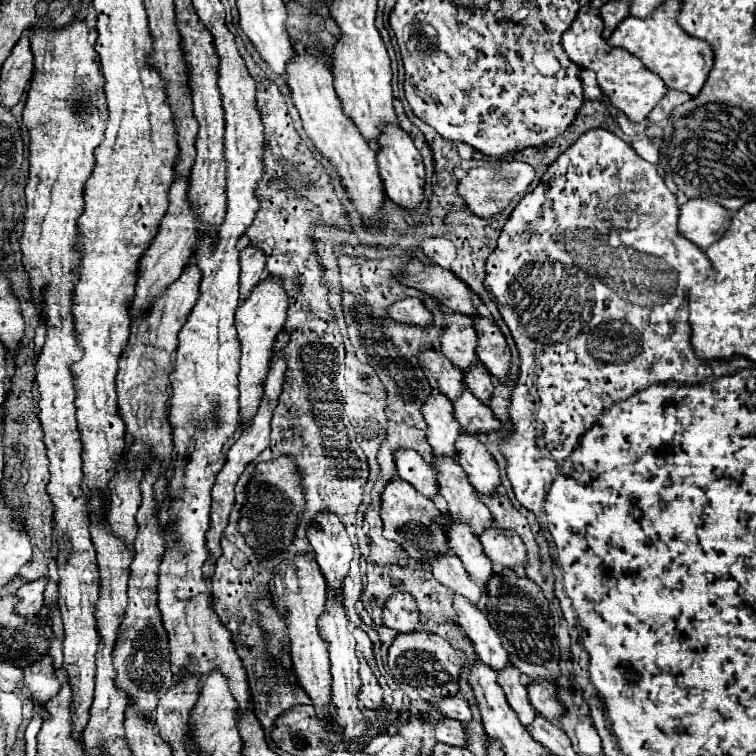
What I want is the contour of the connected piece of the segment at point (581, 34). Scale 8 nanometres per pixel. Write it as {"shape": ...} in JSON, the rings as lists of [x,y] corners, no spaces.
{"shape":[[[578,12],[570,28],[562,34],[560,44],[572,62],[576,62],[580,68],[596,72],[598,84],[612,106],[622,110],[632,122],[642,122],[666,96],[668,86],[662,82],[658,74],[650,72],[634,54],[630,54],[624,48],[610,46],[608,40],[602,36],[602,30],[604,24],[598,12]]]}

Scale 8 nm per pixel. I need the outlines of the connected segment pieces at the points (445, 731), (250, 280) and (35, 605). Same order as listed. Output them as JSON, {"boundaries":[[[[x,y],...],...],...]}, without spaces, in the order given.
{"boundaries":[[[[444,720],[442,724],[438,724],[436,728],[436,738],[438,742],[450,744],[450,746],[466,746],[468,744],[468,736],[470,732],[466,730],[466,726],[458,720]]],[[[246,246],[240,254],[240,298],[248,298],[250,290],[262,280],[266,270],[266,254],[258,246]]],[[[38,578],[38,580],[28,582],[22,588],[18,588],[18,592],[16,592],[16,596],[20,598],[18,614],[34,616],[44,608],[44,588],[46,588],[46,584],[48,584],[46,578]]]]}

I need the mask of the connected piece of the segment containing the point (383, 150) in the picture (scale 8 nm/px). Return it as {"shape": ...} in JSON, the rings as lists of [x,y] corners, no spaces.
{"shape":[[[386,126],[382,132],[382,146],[376,152],[378,166],[382,168],[382,180],[386,180],[386,196],[402,210],[418,210],[424,202],[424,164],[412,138],[400,126]]]}

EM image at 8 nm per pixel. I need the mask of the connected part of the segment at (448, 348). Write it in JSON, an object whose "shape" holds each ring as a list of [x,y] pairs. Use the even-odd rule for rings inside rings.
{"shape":[[[440,306],[446,312],[444,322],[444,336],[440,340],[442,354],[460,370],[466,370],[478,362],[476,346],[478,346],[478,334],[474,330],[474,322],[470,316],[452,312],[446,306]]]}

